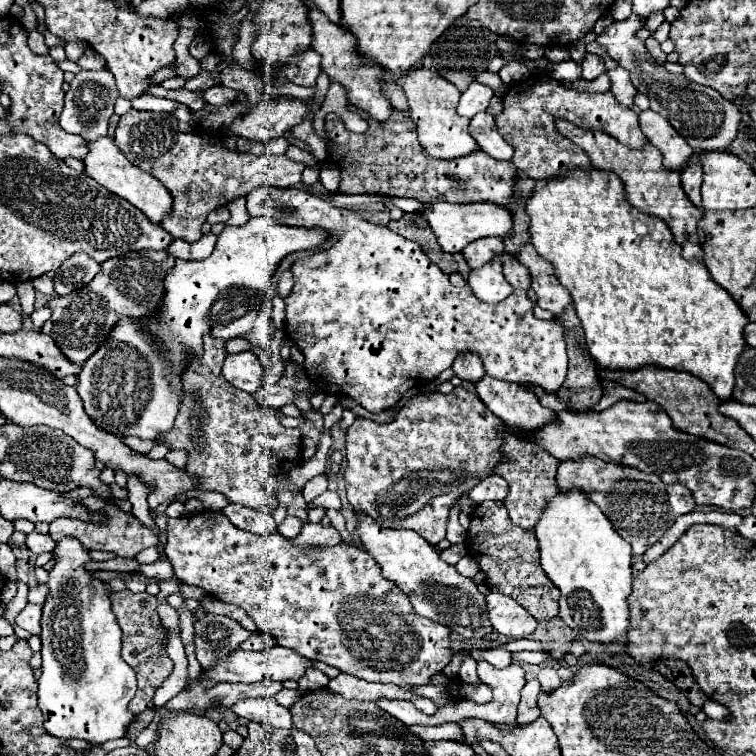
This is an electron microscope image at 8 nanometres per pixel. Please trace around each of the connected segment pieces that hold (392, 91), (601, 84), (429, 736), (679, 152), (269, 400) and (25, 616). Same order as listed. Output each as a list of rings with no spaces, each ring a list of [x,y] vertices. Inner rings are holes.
[[[384,83],[384,87],[386,87],[386,95],[392,99],[390,103],[396,109],[400,109],[402,113],[408,113],[408,103],[404,101],[404,91],[398,85],[394,85],[394,83]]]
[[[602,73],[600,77],[596,77],[594,81],[586,81],[586,79],[578,79],[574,83],[566,83],[566,81],[560,81],[562,85],[566,87],[574,87],[578,91],[590,91],[590,93],[606,93],[610,91],[610,77],[606,73]]]
[[[442,723],[436,727],[420,727],[414,725],[410,727],[410,731],[420,737],[422,741],[462,741],[464,731],[458,723]]]
[[[652,109],[642,111],[638,119],[642,133],[664,155],[664,167],[682,171],[684,163],[694,153],[694,149],[684,141],[684,137],[680,137],[680,133],[676,133],[676,129],[672,129],[672,125],[668,125],[668,121]]]
[[[262,385],[262,389],[254,393],[254,399],[262,407],[276,407],[276,409],[280,409],[286,403],[294,403],[296,397],[298,393],[294,389],[282,387],[282,385]]]
[[[28,603],[28,605],[16,615],[16,623],[18,623],[22,629],[30,631],[32,635],[40,635],[40,615],[42,615],[42,607]]]

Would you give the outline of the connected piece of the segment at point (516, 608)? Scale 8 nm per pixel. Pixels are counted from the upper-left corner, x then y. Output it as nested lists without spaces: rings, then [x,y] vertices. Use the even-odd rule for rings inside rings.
[[[500,591],[486,595],[486,611],[492,627],[502,635],[522,639],[536,629],[536,619],[520,603]]]

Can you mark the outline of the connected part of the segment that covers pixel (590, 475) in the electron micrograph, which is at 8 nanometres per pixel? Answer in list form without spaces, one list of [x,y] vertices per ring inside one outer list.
[[[598,457],[562,461],[556,481],[560,485],[560,491],[568,493],[570,489],[578,489],[588,499],[592,499],[610,519],[616,533],[632,545],[634,557],[642,557],[644,551],[654,545],[680,515],[696,511],[696,501],[692,493],[684,489],[684,485],[666,485],[654,473],[648,475],[632,467],[606,463]]]

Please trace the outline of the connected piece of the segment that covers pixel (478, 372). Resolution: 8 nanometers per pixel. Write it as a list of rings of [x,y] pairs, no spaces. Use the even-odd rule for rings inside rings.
[[[476,353],[458,355],[452,363],[452,371],[454,371],[456,377],[460,377],[462,381],[468,381],[468,383],[476,383],[486,375],[484,367],[482,367],[482,361]]]

